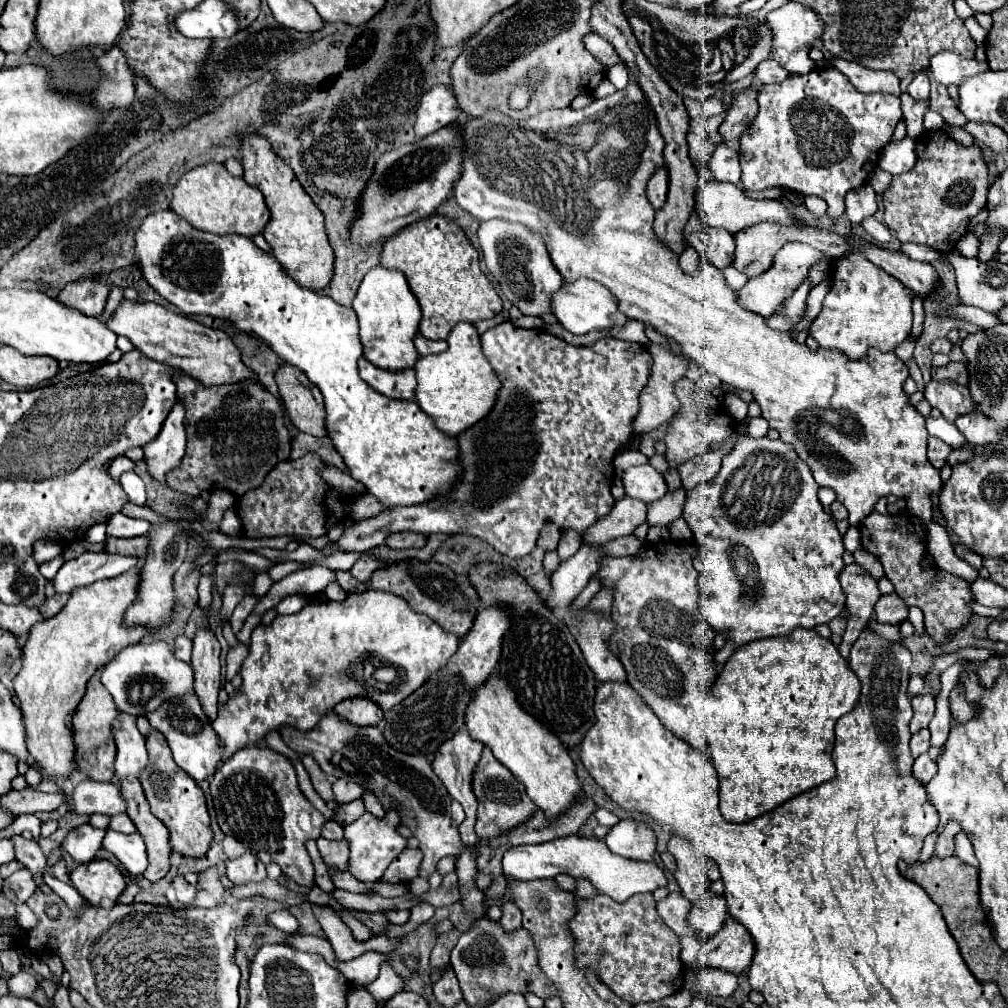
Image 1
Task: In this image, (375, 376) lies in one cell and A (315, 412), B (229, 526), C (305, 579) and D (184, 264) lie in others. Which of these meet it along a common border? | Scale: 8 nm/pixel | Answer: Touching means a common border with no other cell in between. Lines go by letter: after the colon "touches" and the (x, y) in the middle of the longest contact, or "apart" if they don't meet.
A: apart
B: apart
C: apart
D: touches (376, 389)

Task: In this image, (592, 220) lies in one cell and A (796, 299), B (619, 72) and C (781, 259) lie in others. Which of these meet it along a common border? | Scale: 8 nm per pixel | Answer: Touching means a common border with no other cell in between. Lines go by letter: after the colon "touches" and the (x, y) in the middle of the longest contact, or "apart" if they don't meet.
A: touches (775, 329)
B: touches (625, 87)
C: touches (748, 309)

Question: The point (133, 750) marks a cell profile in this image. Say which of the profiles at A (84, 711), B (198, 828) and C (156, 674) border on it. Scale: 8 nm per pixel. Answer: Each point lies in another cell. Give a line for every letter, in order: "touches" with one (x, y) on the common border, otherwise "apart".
A: touches (115, 745)
B: touches (147, 756)
C: touches (128, 713)

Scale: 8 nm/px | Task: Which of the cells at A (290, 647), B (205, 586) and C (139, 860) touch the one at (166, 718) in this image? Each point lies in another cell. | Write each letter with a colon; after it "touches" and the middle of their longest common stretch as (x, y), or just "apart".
A: touches (218, 739)
B: apart
C: apart

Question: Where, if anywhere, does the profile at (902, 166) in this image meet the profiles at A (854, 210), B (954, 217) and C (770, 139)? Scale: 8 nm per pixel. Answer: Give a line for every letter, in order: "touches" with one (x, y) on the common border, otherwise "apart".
A: apart
B: touches (914, 164)
C: touches (879, 153)

